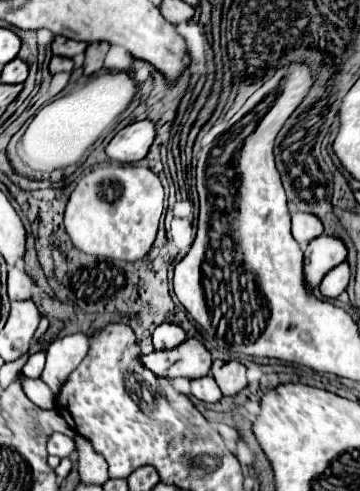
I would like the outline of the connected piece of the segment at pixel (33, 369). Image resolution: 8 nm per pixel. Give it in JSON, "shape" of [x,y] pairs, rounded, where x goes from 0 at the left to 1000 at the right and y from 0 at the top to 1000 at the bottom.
{"shape":[[[103,717],[97,725],[81,725],[75,741],[64,745],[64,762],[81,770],[108,770],[125,749],[125,729],[131,729],[125,717]]]}

